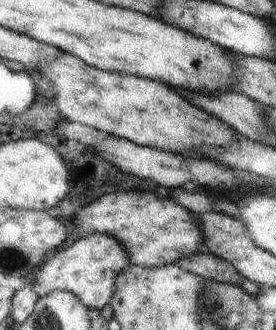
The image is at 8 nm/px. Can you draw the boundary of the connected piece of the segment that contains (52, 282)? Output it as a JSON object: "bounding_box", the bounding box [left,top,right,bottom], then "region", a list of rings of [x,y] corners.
{"bounding_box":[30,233,130,310],"region":[[[94,233],[81,236],[67,249],[57,251],[38,268],[30,280],[39,298],[51,295],[54,291],[67,291],[77,296],[88,309],[101,310],[114,298],[118,276],[128,266],[130,255],[115,237]]]}

